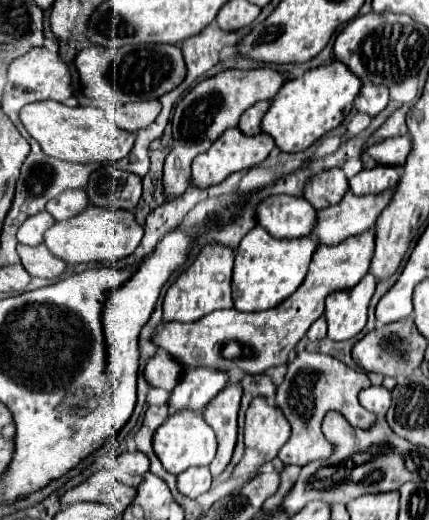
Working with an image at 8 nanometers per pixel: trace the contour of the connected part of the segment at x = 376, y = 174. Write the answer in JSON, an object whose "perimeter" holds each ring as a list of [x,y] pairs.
{"perimeter":[[[378,166],[378,168],[364,168],[354,178],[350,178],[350,190],[358,196],[364,194],[380,194],[398,184],[398,168],[394,166]]]}

